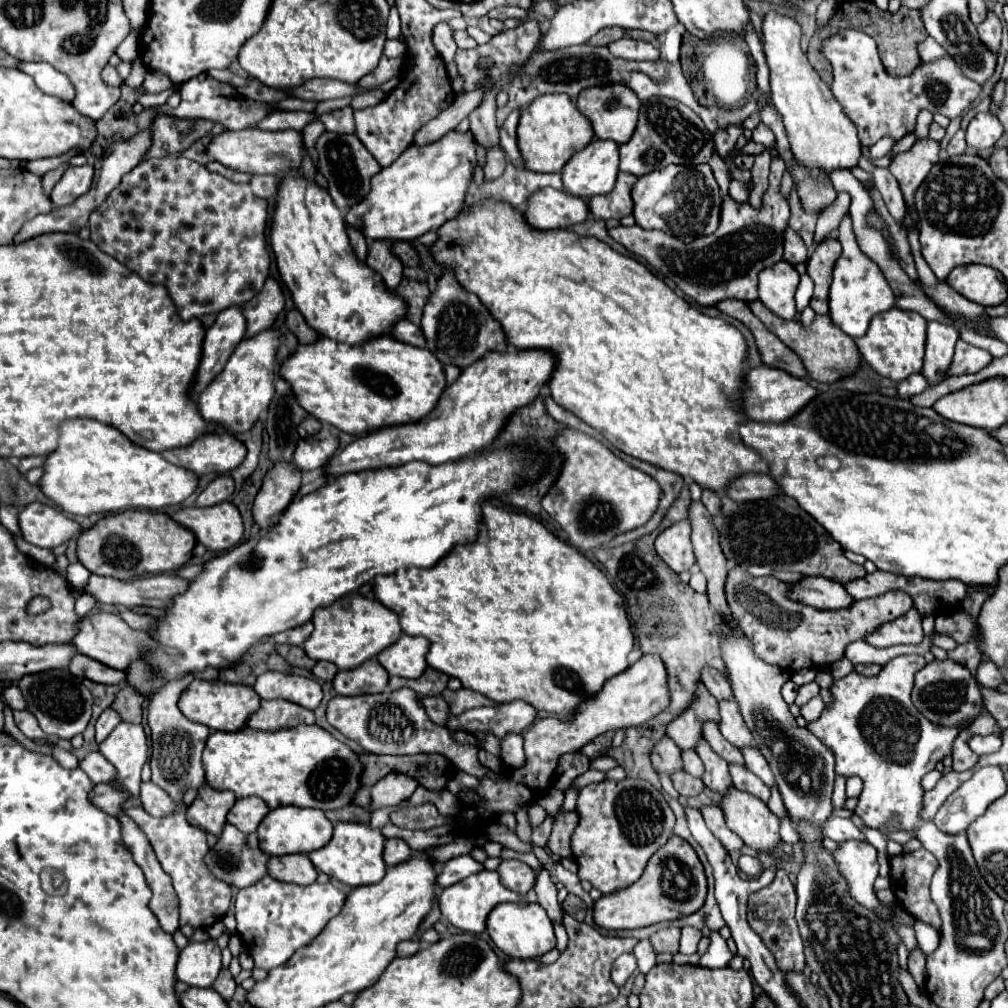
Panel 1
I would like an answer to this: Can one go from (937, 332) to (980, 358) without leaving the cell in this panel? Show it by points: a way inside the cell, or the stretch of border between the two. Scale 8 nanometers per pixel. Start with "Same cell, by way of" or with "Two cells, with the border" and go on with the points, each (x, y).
Two cells, with the border (947, 377), (946, 373), (949, 370), (950, 363), (952, 362), (954, 356), (956, 343), (959, 340), (961, 340)

